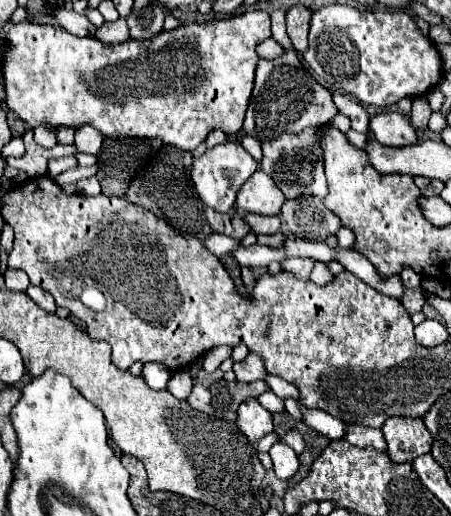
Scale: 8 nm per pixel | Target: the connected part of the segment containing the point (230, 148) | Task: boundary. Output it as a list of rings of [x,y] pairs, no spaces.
[[[227,141],[223,145],[217,145],[213,149],[207,149],[207,153],[199,159],[195,159],[191,169],[191,179],[195,183],[195,189],[203,203],[219,213],[227,213],[235,207],[235,195],[239,187],[257,171],[259,163],[241,147],[237,141]]]

